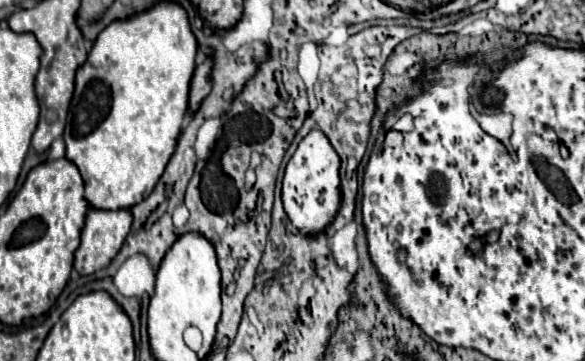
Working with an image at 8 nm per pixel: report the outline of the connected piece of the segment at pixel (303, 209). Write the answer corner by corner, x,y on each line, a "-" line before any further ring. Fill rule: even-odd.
318,129
310,131
300,141
296,153
288,161
284,173
282,201
290,221
302,233
320,233
334,219
334,211
338,211
338,203
340,203
338,169
340,169
340,157

